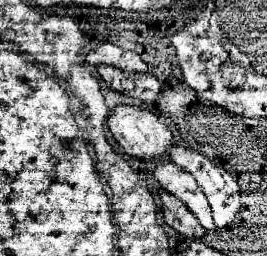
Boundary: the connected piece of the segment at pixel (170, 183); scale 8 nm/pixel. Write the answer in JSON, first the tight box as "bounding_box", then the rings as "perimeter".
{"bounding_box":[155,161,217,231],"perimeter":[[[167,161],[167,163],[157,165],[155,177],[165,191],[173,193],[179,201],[183,201],[187,205],[189,211],[193,211],[193,215],[199,219],[199,223],[207,231],[217,229],[213,223],[213,217],[211,217],[211,207],[209,207],[203,191],[199,191],[199,185],[195,183],[193,175],[187,175],[183,169],[179,169],[171,161]]]}

